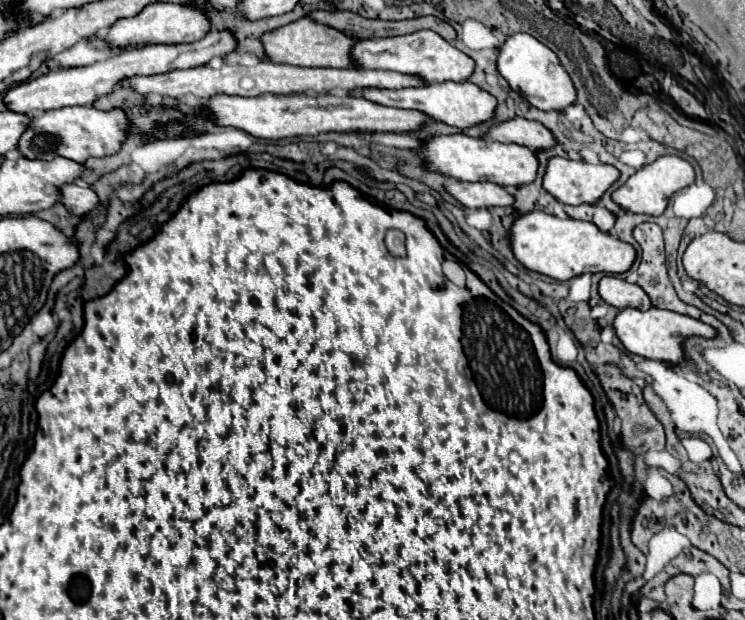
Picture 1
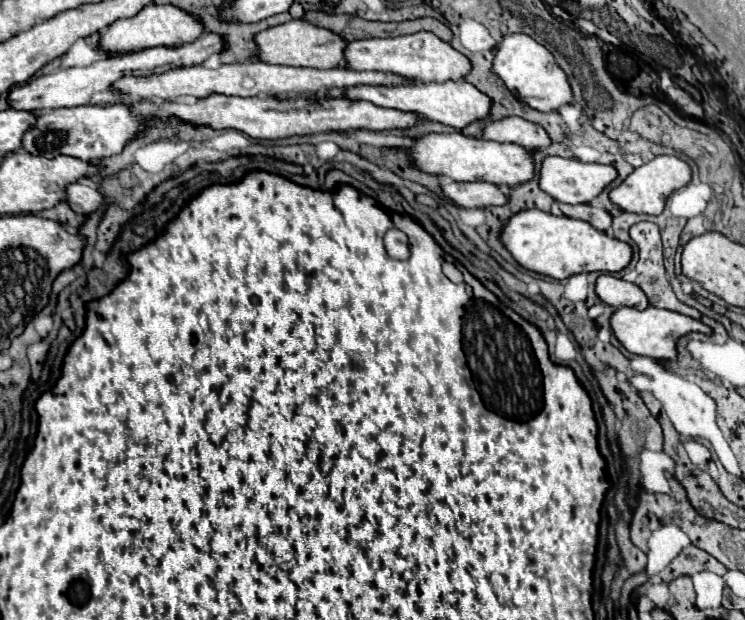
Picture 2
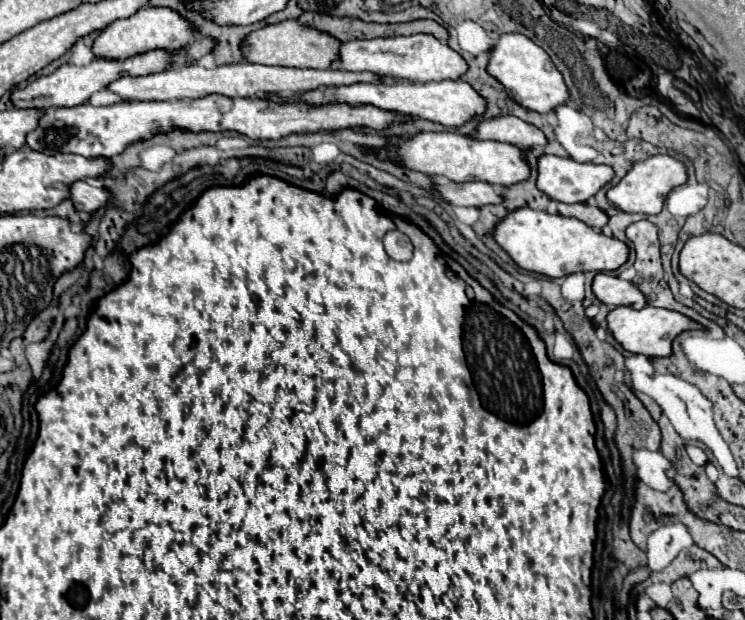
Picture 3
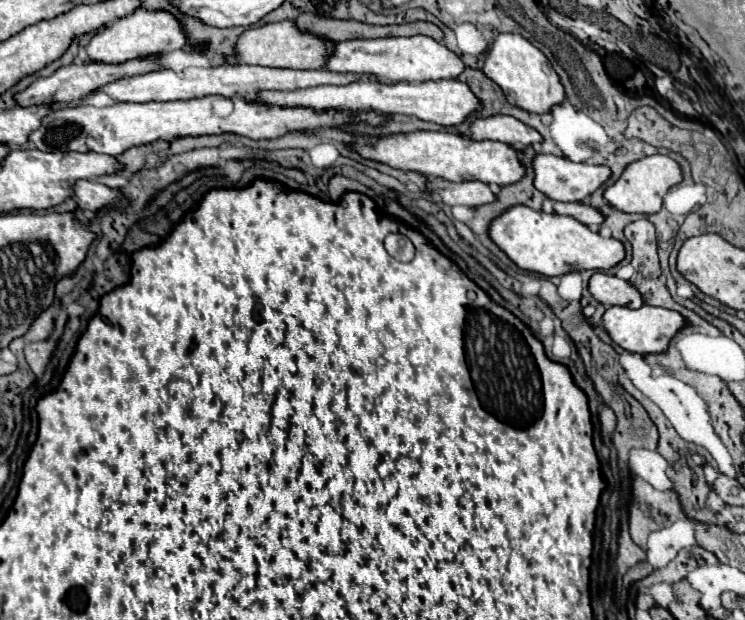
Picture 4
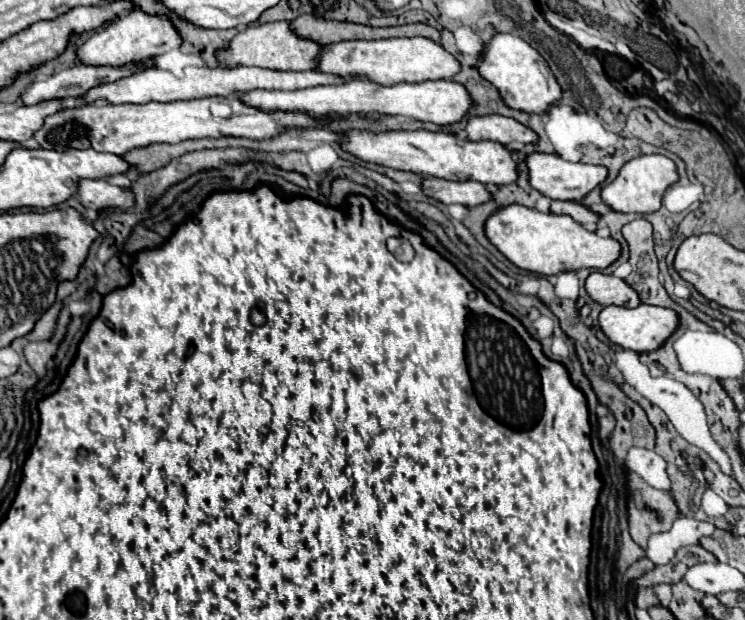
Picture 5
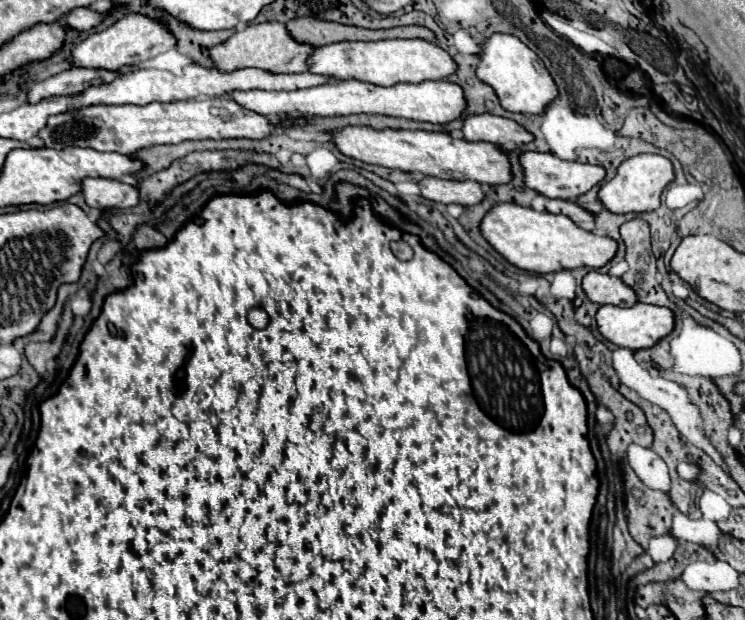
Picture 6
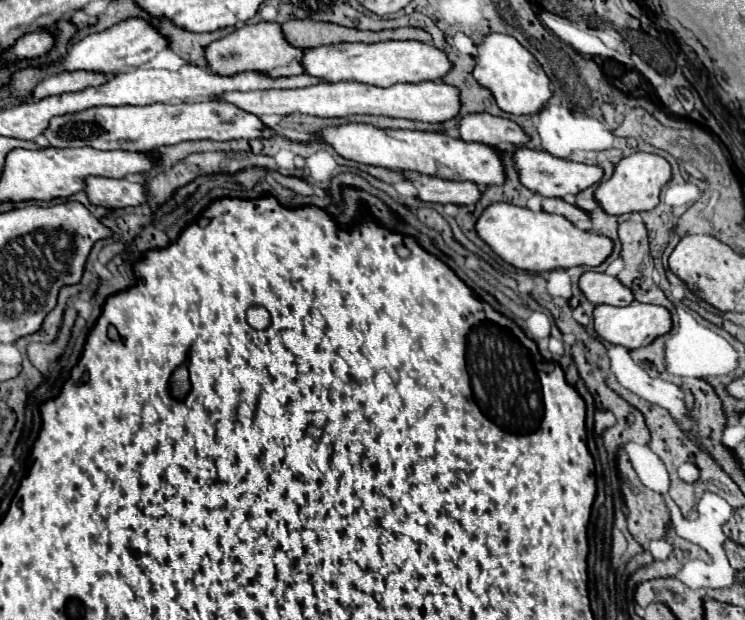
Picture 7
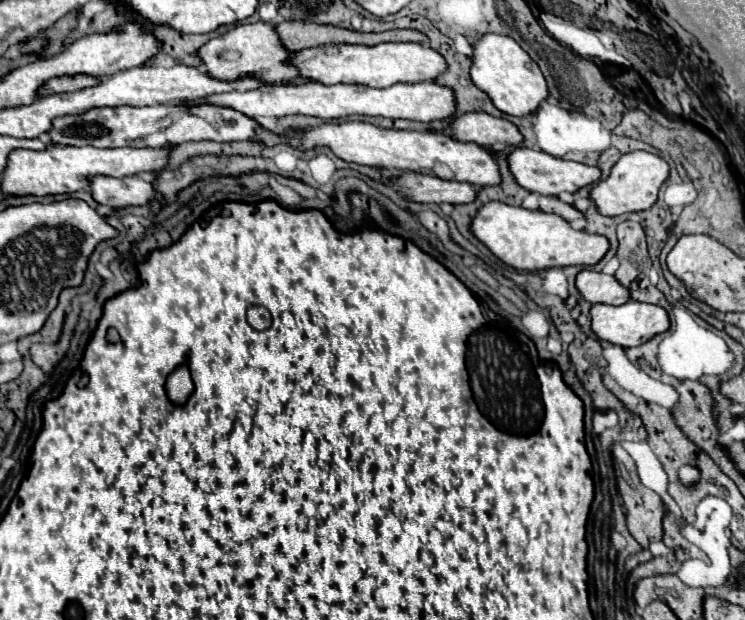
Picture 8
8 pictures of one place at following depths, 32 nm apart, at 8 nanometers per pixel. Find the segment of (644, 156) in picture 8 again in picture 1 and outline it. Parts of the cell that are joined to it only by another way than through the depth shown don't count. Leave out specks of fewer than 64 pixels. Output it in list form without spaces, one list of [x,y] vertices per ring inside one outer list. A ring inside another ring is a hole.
[[[660,156],[650,164],[644,164],[640,170],[636,170],[620,188],[616,188],[612,192],[612,200],[634,214],[650,214],[650,216],[660,216],[666,206],[668,206],[668,198],[690,186],[694,182],[694,168],[690,166],[690,162],[686,162],[680,156]]]

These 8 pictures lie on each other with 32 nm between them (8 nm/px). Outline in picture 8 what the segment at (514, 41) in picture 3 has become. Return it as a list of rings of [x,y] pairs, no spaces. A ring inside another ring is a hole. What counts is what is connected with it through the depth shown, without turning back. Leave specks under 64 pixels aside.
[[[484,34],[478,42],[474,42],[472,48],[474,48],[474,54],[472,54],[472,66],[470,66],[470,80],[476,84],[476,88],[480,88],[490,96],[492,104],[500,112],[510,116],[534,114],[538,104],[548,98],[546,80],[540,68],[510,36]]]

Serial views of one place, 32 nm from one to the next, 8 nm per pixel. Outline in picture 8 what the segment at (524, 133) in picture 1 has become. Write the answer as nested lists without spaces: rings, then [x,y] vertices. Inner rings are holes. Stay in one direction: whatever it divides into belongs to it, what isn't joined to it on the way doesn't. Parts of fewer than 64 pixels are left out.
[[[466,112],[450,122],[452,138],[460,142],[474,142],[480,146],[502,142],[510,146],[520,146],[522,136],[518,128],[504,120],[504,118],[494,118],[486,112]]]

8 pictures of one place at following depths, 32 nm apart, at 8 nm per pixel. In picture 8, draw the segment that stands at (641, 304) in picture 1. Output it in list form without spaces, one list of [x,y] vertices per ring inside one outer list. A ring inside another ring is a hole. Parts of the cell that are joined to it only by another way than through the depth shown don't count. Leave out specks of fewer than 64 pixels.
[[[580,270],[576,274],[576,290],[590,304],[626,304],[630,300],[628,290],[614,278],[594,270]]]

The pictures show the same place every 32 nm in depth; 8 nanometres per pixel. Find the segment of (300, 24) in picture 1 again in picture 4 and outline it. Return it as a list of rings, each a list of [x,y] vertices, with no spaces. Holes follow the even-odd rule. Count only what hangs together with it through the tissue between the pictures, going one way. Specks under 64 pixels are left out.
[[[284,20],[284,22],[246,28],[236,40],[232,60],[238,64],[252,64],[252,66],[310,70],[310,68],[320,68],[320,64],[324,64],[328,48],[332,48],[332,44],[324,44],[324,40],[316,40],[316,36],[300,36],[300,32],[292,28],[292,22]]]

